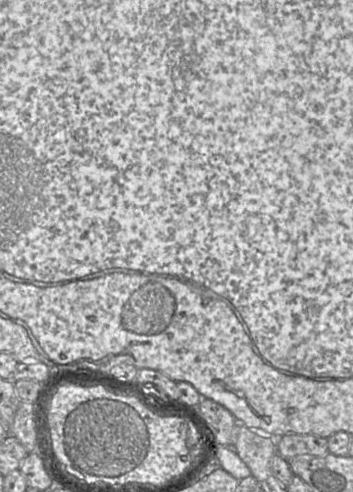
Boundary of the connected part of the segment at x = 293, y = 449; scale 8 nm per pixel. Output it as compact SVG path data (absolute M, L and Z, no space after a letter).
M286 434L276 438L276 450L285 459L295 456L325 456L328 453L328 441L316 435Z

